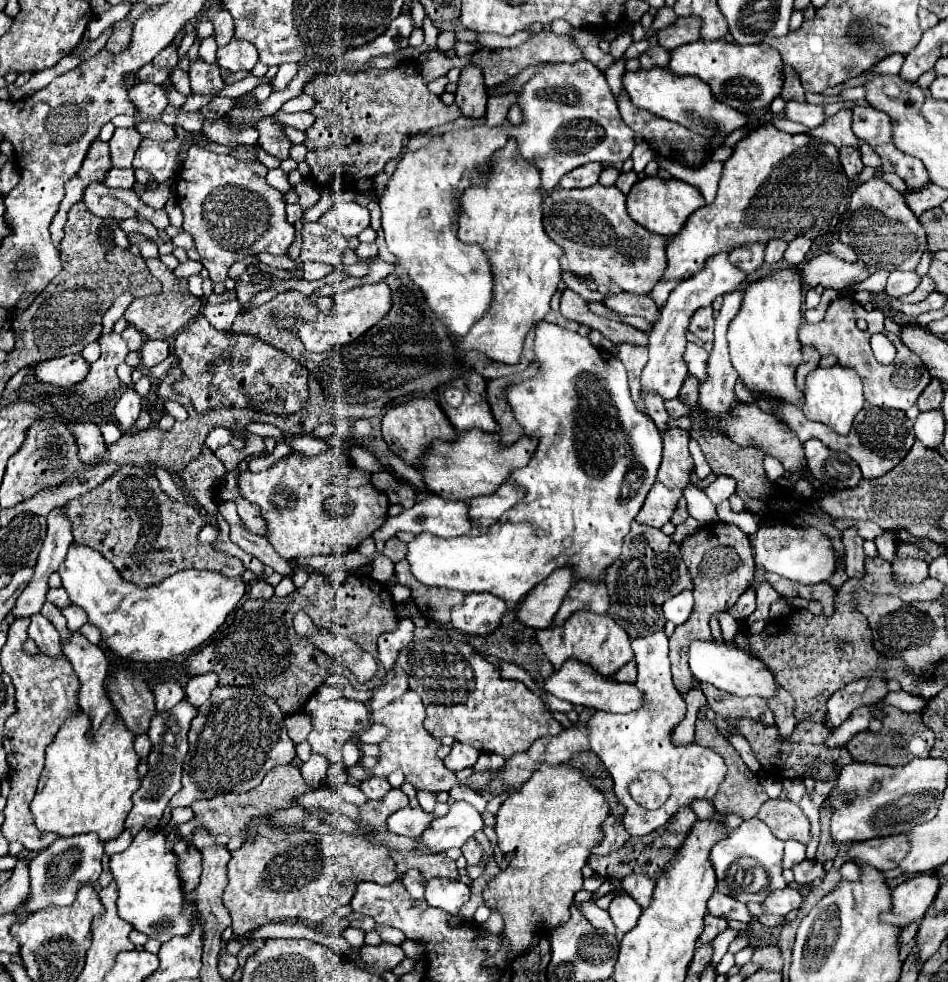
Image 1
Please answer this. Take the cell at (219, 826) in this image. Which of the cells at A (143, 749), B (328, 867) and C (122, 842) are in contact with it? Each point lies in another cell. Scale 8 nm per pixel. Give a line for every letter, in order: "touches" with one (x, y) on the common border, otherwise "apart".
A: apart
B: touches (249, 821)
C: apart

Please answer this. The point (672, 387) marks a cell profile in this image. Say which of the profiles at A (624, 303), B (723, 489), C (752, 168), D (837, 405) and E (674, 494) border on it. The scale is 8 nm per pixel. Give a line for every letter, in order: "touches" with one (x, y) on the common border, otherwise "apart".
A: touches (658, 316)
B: apart
C: touches (691, 276)
D: apart
E: apart

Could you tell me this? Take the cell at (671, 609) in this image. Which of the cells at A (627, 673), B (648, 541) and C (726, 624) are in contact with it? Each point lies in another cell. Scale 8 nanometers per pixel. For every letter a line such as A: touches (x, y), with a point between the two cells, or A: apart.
A: apart
B: touches (670, 598)
C: apart

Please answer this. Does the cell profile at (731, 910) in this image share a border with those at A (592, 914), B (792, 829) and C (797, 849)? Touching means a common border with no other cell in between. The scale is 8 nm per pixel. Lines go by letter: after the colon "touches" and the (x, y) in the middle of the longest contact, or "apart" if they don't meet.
A: apart
B: apart
C: apart

